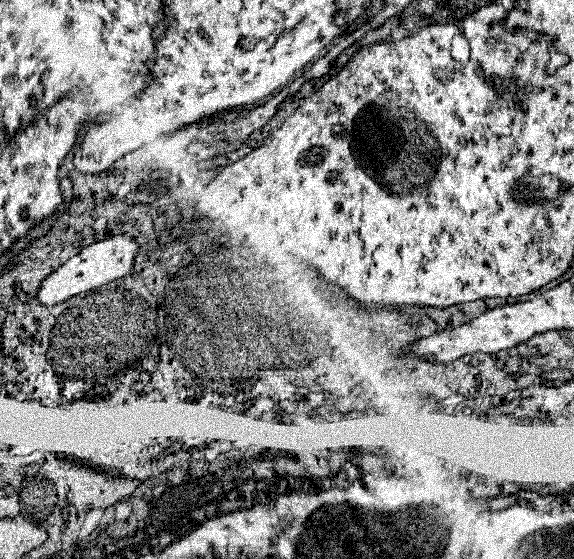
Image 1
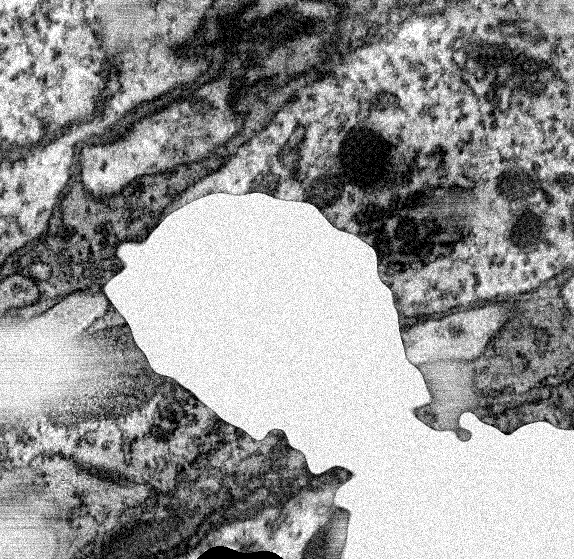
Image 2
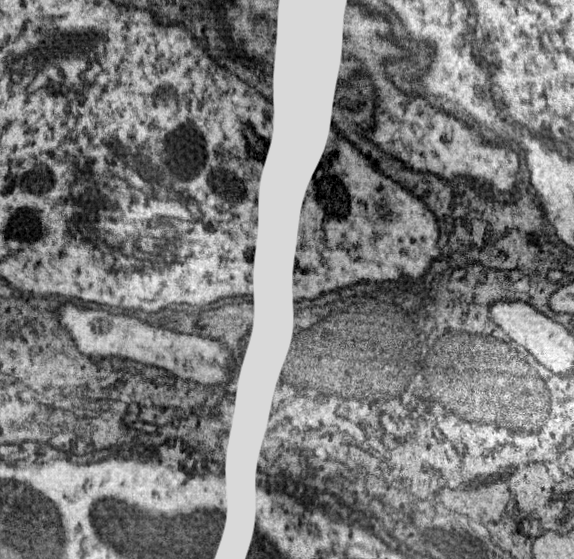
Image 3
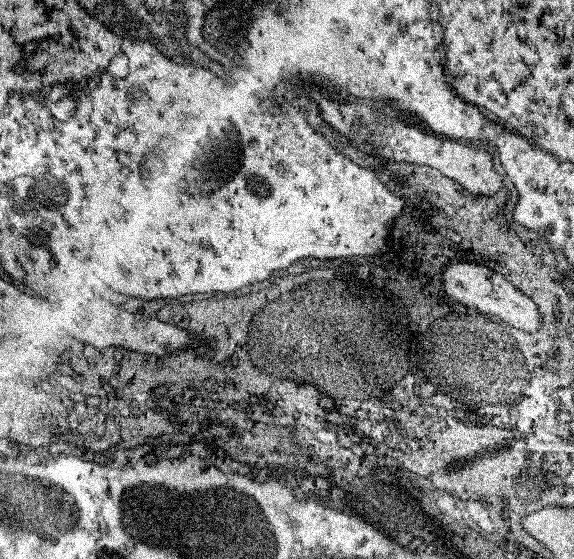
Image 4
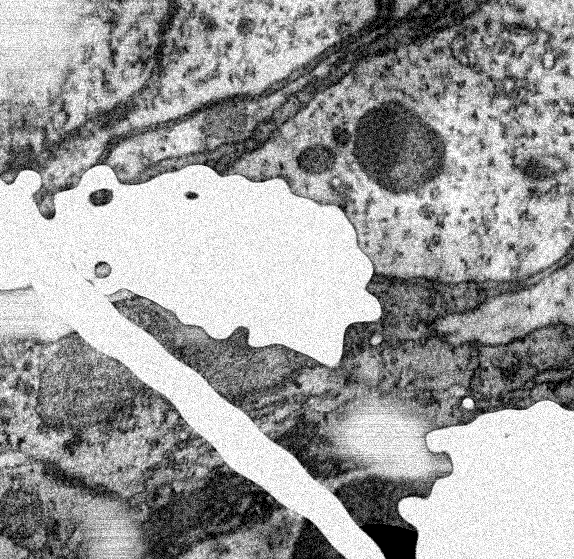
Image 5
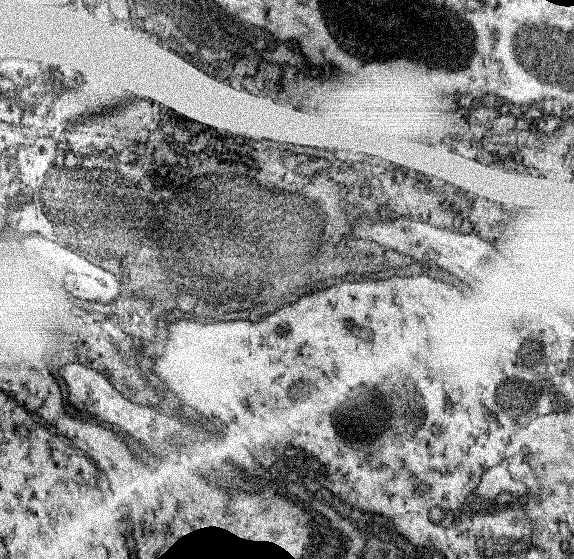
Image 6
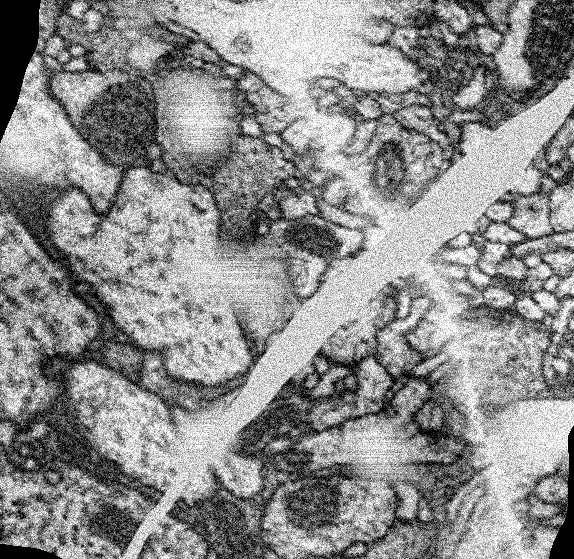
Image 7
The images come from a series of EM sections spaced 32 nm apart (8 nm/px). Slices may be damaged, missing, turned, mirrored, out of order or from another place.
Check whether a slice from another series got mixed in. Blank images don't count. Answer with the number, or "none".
7

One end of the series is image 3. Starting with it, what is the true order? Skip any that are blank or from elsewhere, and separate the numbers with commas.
3, 2, 6, 4, 1, 5

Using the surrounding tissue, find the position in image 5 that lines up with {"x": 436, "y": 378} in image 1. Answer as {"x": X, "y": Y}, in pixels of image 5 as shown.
{"x": 442, "y": 363}

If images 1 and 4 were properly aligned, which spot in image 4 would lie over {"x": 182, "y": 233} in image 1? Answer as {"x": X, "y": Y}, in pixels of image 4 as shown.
{"x": 392, "y": 261}

